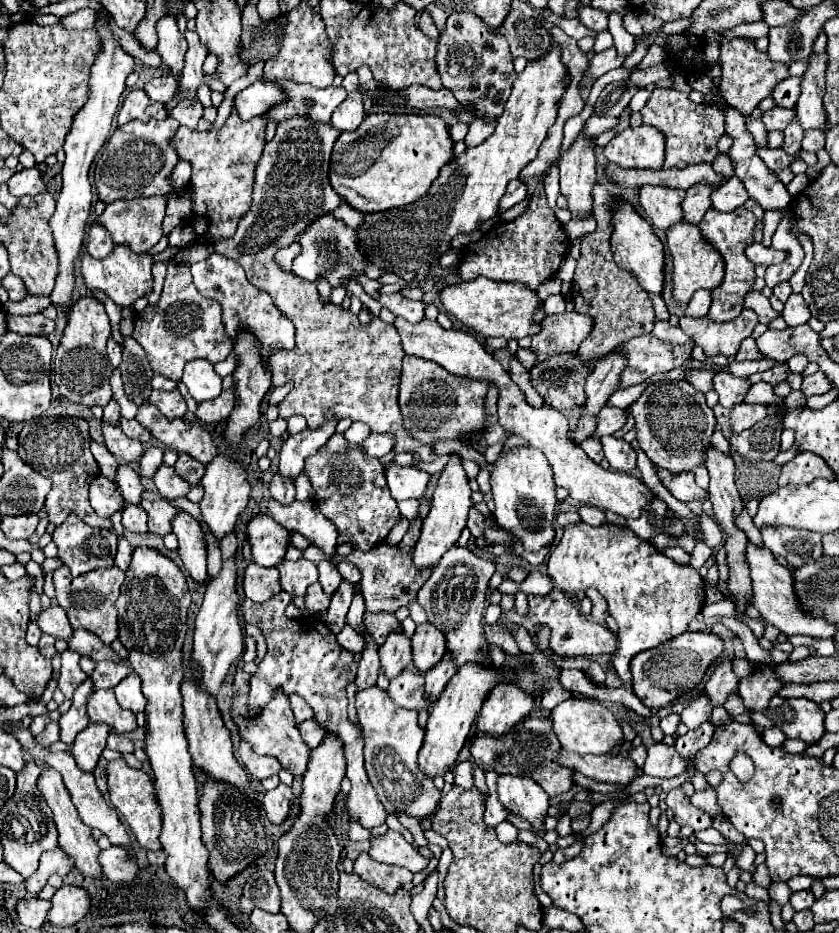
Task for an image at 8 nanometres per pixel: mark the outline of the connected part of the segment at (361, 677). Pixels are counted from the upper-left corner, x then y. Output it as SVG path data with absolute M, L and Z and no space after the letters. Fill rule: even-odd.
M362 626L360 636L364 638L364 650L362 650L362 658L358 662L356 686L358 686L358 690L364 690L364 688L376 684L376 678L380 672L380 660L378 660L378 644L372 640L366 626Z

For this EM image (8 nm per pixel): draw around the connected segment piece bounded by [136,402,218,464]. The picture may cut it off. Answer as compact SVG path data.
M150 402L140 406L136 420L164 446L178 450L180 454L188 454L202 464L208 464L218 454L218 446L210 430L198 422L186 422L182 418L168 420Z

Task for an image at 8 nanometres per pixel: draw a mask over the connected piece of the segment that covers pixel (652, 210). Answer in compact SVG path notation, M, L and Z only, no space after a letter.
M642 186L640 188L640 206L644 208L646 216L658 230L668 230L672 224L682 222L682 200L684 190L668 190L664 186Z

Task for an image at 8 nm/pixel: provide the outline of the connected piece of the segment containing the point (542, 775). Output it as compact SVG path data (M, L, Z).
M524 718L504 736L480 736L470 746L472 760L482 770L494 770L498 774L524 774L528 778L536 778L542 788L550 794L562 794L572 788L572 770L564 770L556 762L556 754L560 754L560 742L552 730L552 722L548 718Z

